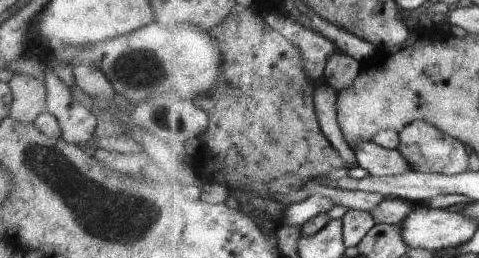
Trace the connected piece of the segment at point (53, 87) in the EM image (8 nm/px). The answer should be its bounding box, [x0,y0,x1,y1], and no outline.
[42,70,97,145]

